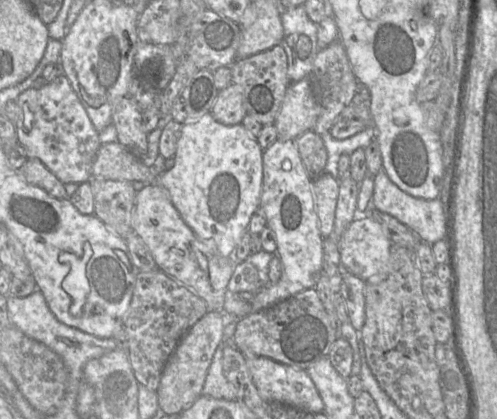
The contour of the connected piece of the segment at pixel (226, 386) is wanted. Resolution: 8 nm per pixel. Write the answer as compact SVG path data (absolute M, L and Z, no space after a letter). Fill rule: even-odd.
M224 333L224 341L217 348L209 367L203 386L202 395L222 400L235 400L236 398L237 392L235 387L228 382L223 374L222 347L224 347L225 344L229 344L228 341L231 340L225 340Z

